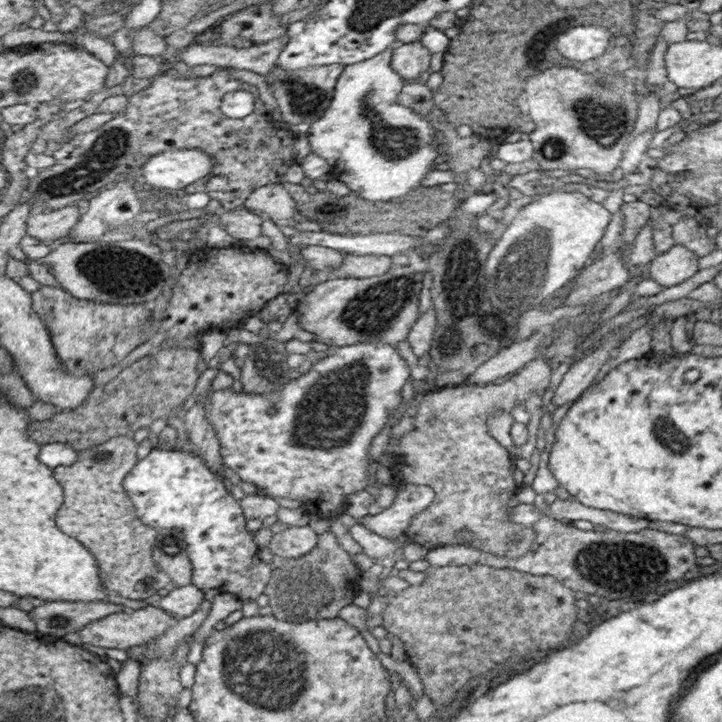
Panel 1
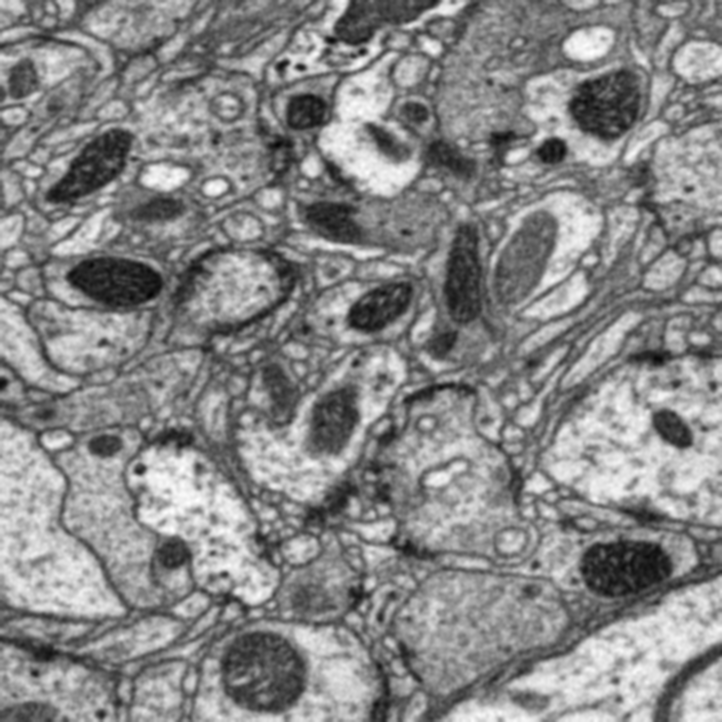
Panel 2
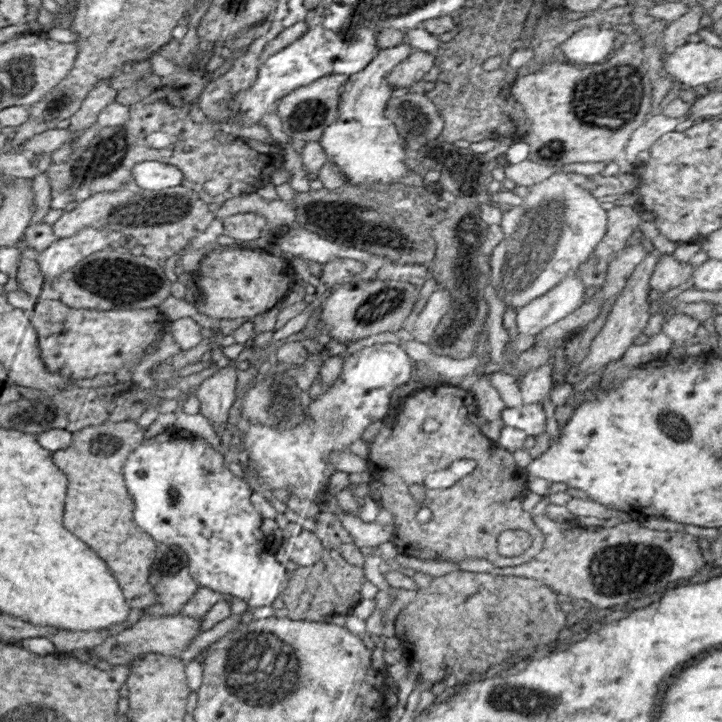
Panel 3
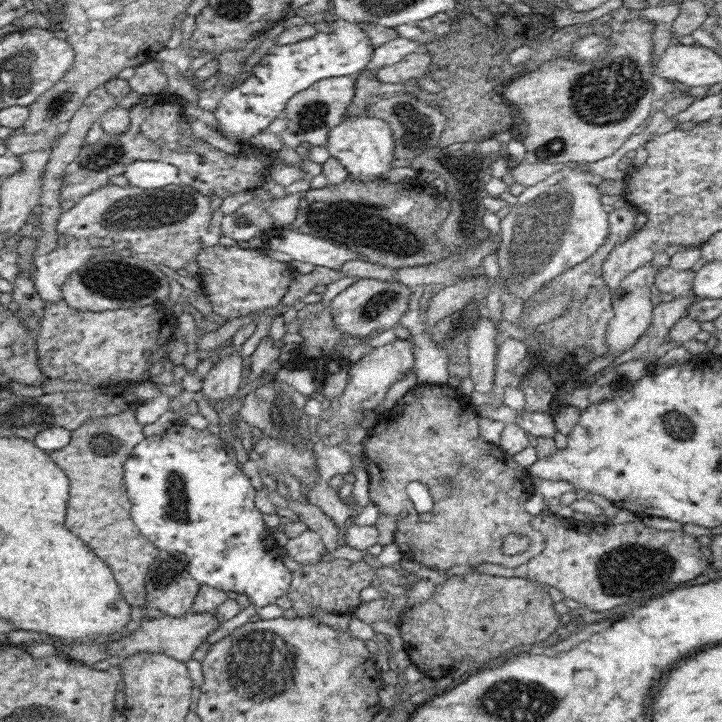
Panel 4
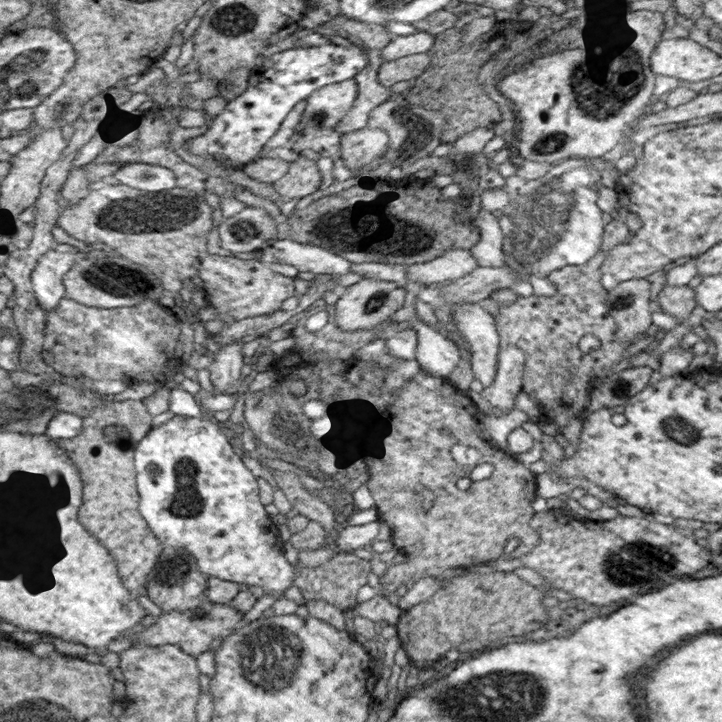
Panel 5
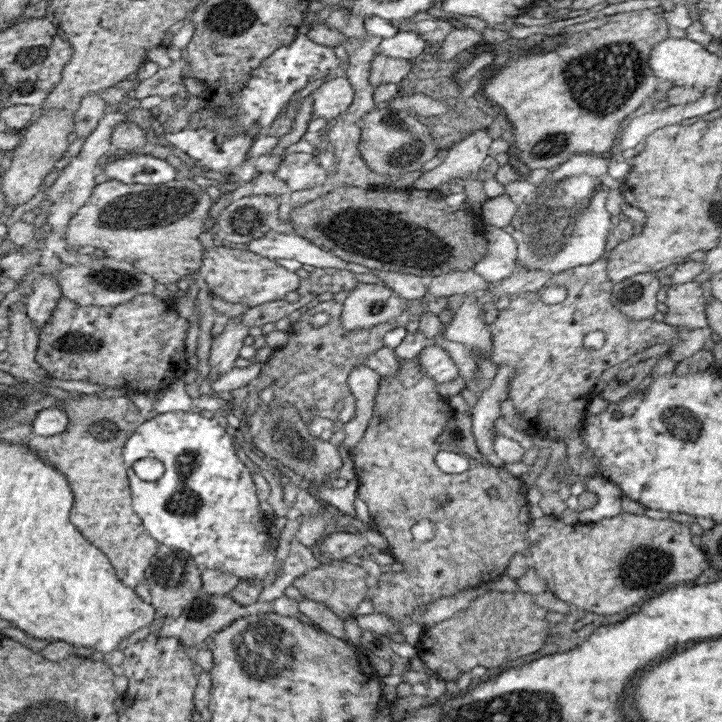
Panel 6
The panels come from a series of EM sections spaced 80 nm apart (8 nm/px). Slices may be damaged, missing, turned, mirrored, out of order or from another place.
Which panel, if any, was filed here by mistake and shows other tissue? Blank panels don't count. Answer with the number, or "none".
none

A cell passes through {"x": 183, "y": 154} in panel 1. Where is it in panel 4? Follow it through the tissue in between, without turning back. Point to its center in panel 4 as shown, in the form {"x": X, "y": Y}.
{"x": 149, "y": 175}

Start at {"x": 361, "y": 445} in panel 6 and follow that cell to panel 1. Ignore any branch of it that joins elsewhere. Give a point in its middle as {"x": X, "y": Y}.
{"x": 453, "y": 436}

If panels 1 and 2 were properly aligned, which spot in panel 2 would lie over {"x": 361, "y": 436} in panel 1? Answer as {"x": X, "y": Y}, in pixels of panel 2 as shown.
{"x": 357, "y": 443}

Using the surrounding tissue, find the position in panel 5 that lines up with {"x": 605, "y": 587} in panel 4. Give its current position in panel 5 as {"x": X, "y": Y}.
{"x": 604, "y": 579}

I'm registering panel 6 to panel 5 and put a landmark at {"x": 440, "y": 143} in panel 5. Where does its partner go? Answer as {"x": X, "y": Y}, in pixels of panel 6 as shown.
{"x": 437, "y": 152}

